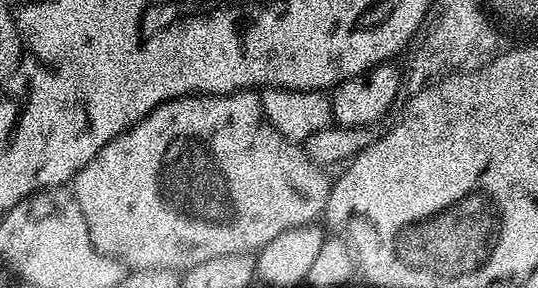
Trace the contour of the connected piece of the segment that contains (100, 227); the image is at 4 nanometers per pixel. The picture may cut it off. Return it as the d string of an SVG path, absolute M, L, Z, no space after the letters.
M254 90L241 92L229 92L223 96L207 96L195 94L182 96L179 100L169 100L154 108L142 119L139 124L133 124L127 132L122 132L116 139L110 140L74 176L72 191L74 200L80 206L84 214L84 222L88 222L88 234L92 238L94 247L105 256L113 256L122 261L123 265L133 266L135 269L144 268L168 268L181 269L181 264L193 266L199 260L216 258L217 256L240 256L254 254L261 250L265 244L272 242L280 234L284 234L293 228L305 228L313 225L319 215L325 213L326 205L330 203L332 180L325 176L323 169L308 158L308 154L295 141L284 138L268 122L268 118L262 109L259 93Z

